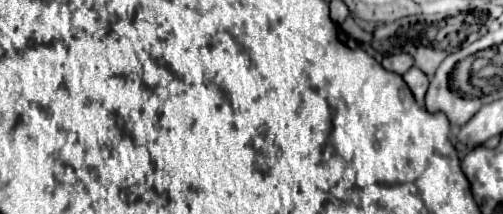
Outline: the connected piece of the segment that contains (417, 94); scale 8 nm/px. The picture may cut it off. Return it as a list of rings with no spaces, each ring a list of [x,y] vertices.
[[[412,66],[402,78],[404,78],[404,82],[408,84],[408,88],[412,90],[416,102],[418,102],[420,106],[424,106],[424,96],[426,96],[426,90],[428,90],[428,76],[426,76],[420,68]]]

